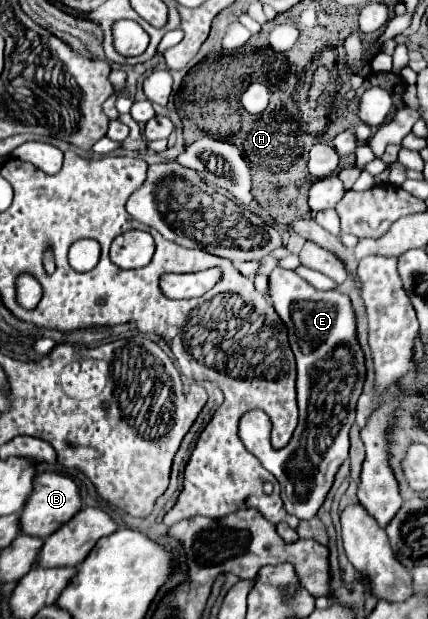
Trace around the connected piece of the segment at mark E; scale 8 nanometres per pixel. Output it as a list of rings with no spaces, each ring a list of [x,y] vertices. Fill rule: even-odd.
[[[274,268],[270,274],[270,300],[278,316],[288,328],[290,348],[296,356],[296,370],[298,370],[296,392],[298,392],[300,424],[290,444],[284,450],[276,452],[276,450],[270,450],[268,424],[264,424],[262,412],[250,410],[240,418],[240,438],[246,450],[252,450],[252,454],[262,462],[262,466],[268,472],[272,472],[280,482],[281,498],[286,511],[299,519],[310,520],[312,516],[316,516],[328,490],[332,488],[334,474],[338,472],[340,464],[348,458],[348,448],[350,448],[348,432],[356,420],[356,402],[362,394],[364,380],[366,380],[366,360],[364,360],[364,352],[356,334],[356,314],[346,294],[338,290],[320,292],[312,284],[308,284],[304,278],[300,278],[294,270]]]

